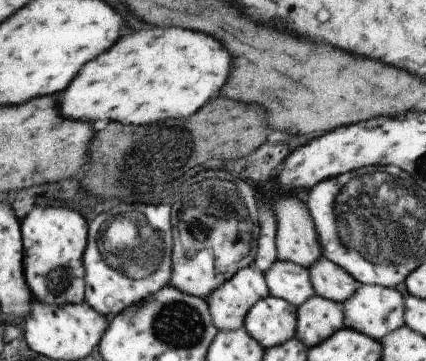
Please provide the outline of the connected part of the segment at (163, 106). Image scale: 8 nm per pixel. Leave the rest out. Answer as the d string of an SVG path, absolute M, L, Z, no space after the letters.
M142 28L82 66L78 78L60 94L60 114L70 120L110 120L148 126L156 120L188 118L212 100L234 68L232 56L214 38L184 28Z

